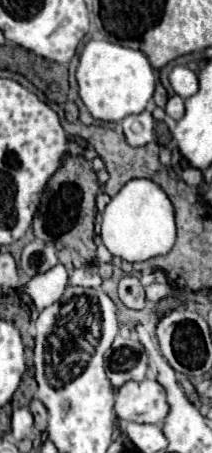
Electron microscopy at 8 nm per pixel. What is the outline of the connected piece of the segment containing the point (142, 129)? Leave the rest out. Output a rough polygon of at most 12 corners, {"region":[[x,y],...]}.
{"region":[[151,112],[123,118],[129,146],[155,140]]}

